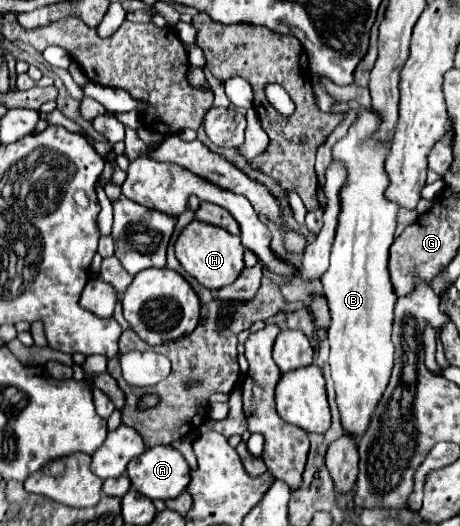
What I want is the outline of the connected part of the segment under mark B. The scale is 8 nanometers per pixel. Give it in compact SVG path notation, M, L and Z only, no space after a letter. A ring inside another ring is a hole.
M362 109L358 121L348 129L348 135L332 149L334 159L346 163L348 181L340 193L342 211L332 245L330 267L320 277L332 313L328 341L336 403L344 433L354 439L368 429L372 411L388 385L394 353L390 333L396 295L388 275L388 249L394 241L398 205L384 197L388 187L388 175L384 171L388 147L372 137L378 125L378 115L372 109Z

